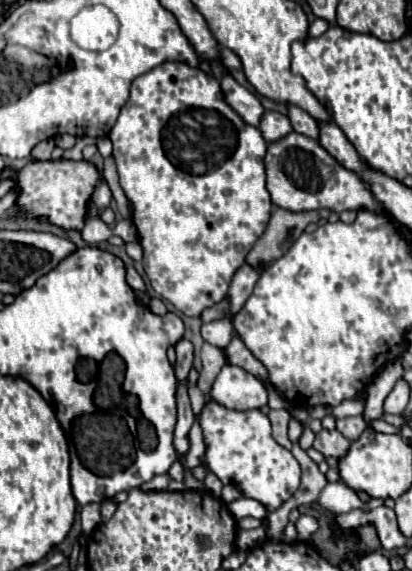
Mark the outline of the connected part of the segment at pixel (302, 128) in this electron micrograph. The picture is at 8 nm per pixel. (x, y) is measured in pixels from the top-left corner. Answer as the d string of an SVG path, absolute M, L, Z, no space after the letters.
M289 105L289 119L291 119L293 131L319 141L319 123L311 115L307 115L303 109Z

